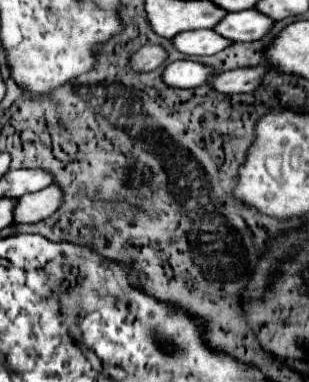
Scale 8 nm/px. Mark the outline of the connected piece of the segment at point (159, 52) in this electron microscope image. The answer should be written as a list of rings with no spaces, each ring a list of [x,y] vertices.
[[[142,46],[136,54],[132,54],[130,62],[132,66],[136,66],[136,70],[156,70],[158,66],[164,66],[168,58],[168,52],[162,46]]]

